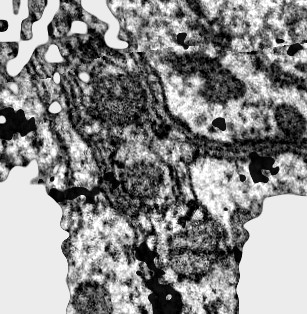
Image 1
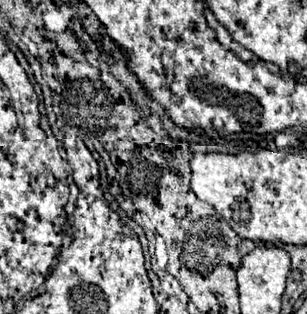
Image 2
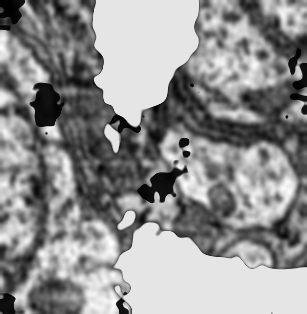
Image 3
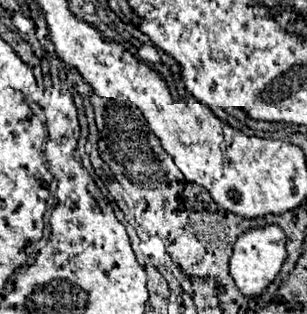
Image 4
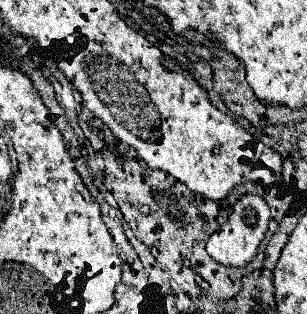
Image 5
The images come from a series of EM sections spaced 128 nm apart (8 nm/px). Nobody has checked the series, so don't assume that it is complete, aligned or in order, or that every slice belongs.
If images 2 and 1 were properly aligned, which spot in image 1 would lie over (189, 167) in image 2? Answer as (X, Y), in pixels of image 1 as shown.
(184, 167)

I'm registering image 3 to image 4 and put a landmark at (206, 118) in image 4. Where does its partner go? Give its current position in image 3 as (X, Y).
(190, 118)

